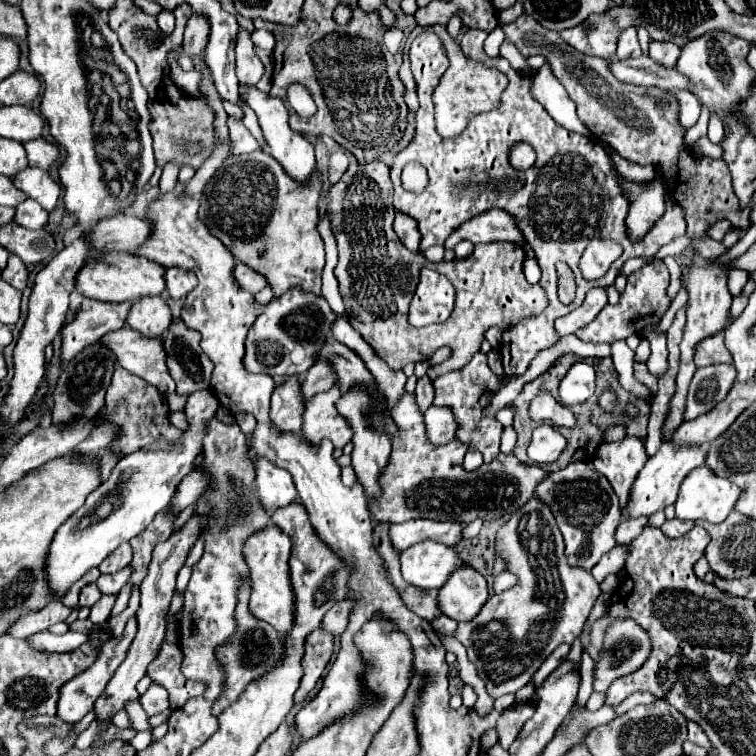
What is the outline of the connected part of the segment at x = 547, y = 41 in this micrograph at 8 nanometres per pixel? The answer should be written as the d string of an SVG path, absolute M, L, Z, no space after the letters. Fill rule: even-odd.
M520 15L514 23L502 25L502 31L524 57L544 55L550 61L556 79L564 85L570 99L576 103L578 117L598 141L606 141L628 161L658 165L658 169L664 171L668 189L676 189L680 185L686 187L686 191L670 191L670 195L686 213L688 235L704 237L706 229L720 219L728 219L740 231L750 225L748 215L752 207L750 203L744 209L740 207L730 183L728 165L724 161L712 161L710 157L694 159L694 155L682 145L684 129L678 125L678 101L672 95L658 87L640 87L618 81L610 73L606 59L588 57L576 53L574 49L568 51L568 43L560 37L560 33L544 29L540 23L536 23L534 17Z

